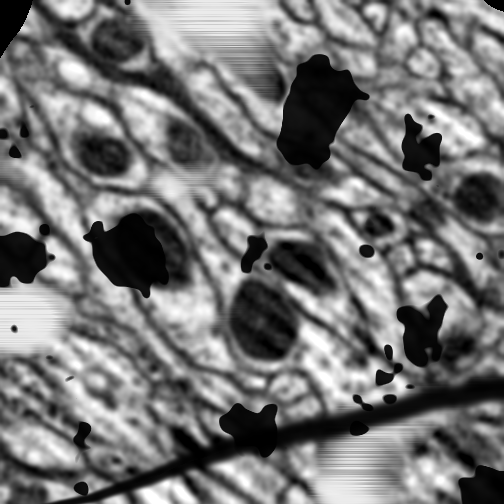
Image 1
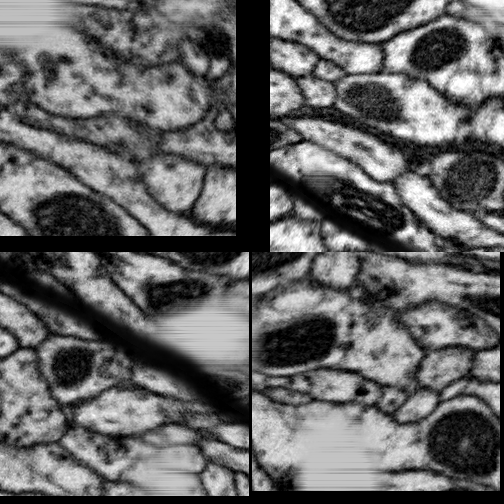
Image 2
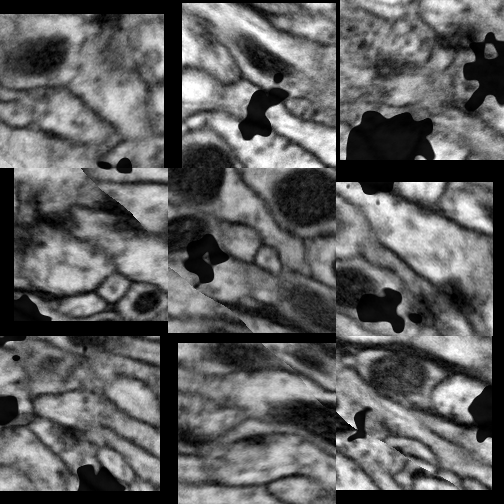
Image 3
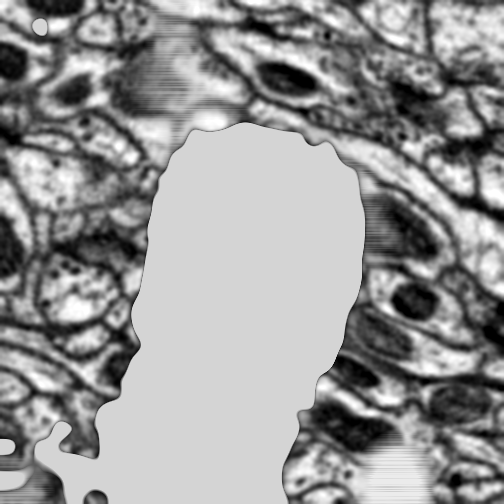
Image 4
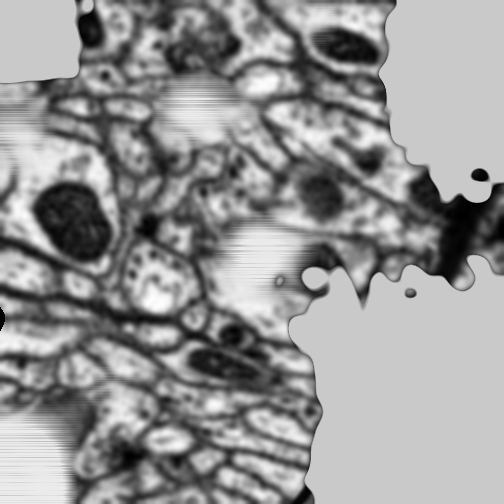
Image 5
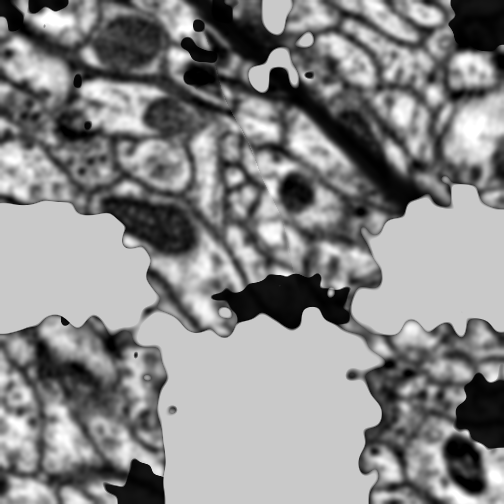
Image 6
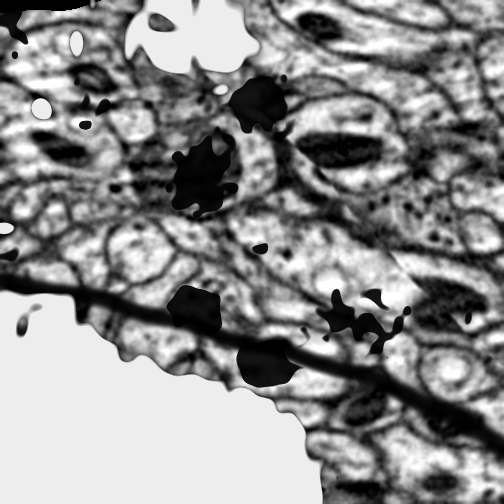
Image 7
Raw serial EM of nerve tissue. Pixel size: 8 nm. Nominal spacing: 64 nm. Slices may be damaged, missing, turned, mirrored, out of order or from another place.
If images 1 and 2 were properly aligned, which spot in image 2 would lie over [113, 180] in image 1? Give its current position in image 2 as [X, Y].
[425, 30]

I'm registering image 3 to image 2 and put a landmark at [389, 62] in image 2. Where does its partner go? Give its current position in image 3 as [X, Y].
[316, 267]

